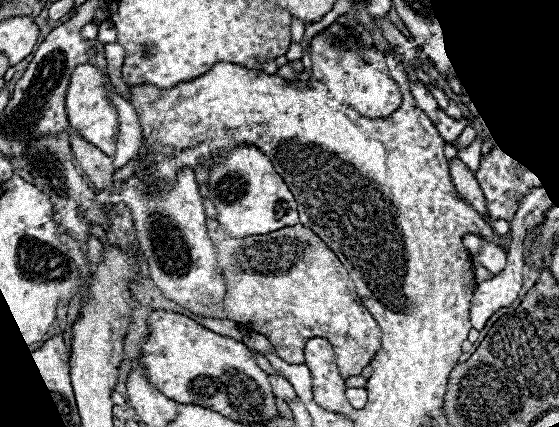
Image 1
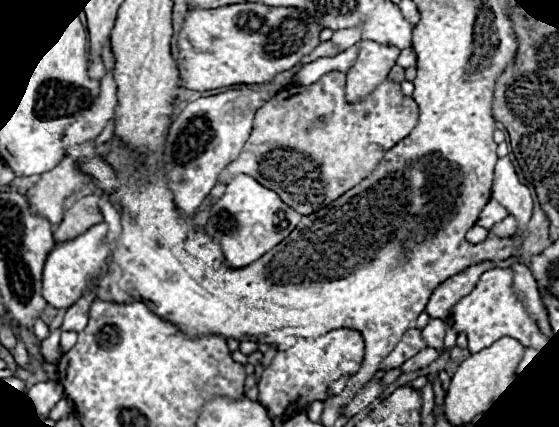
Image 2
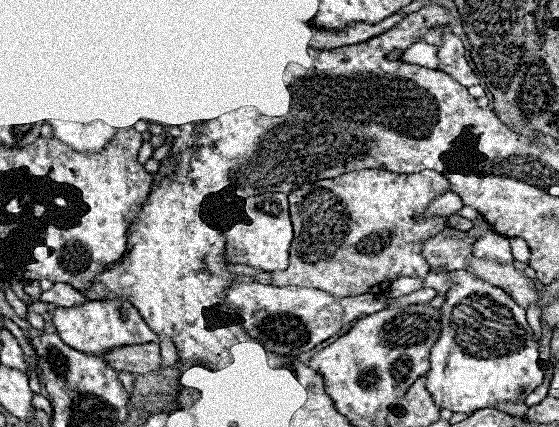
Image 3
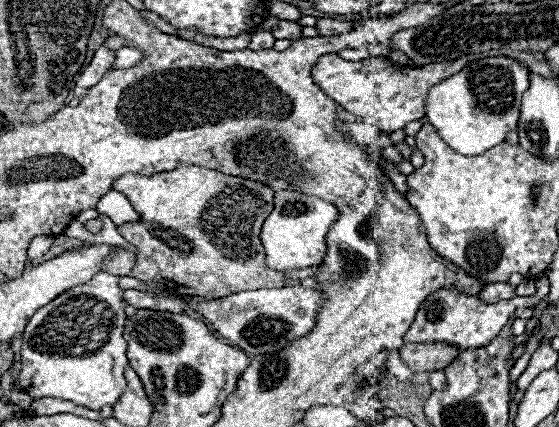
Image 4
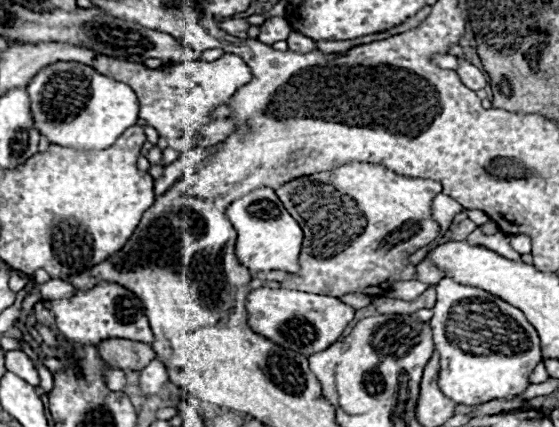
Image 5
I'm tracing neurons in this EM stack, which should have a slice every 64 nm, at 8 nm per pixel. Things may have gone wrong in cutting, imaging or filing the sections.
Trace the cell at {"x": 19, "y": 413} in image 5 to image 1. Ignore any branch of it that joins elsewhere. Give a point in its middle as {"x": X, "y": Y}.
{"x": 15, "y": 36}

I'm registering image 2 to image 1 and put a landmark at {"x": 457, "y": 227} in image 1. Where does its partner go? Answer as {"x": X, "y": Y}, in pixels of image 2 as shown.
{"x": 454, "y": 251}

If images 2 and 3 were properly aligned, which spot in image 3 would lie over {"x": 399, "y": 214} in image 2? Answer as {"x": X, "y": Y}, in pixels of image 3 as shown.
{"x": 358, "y": 124}

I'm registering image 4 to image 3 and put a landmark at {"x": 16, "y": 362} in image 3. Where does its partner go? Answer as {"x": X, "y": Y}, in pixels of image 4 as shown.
{"x": 542, "y": 362}

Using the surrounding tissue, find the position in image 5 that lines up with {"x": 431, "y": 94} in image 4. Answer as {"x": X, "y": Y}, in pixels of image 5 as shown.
{"x": 127, "y": 94}

